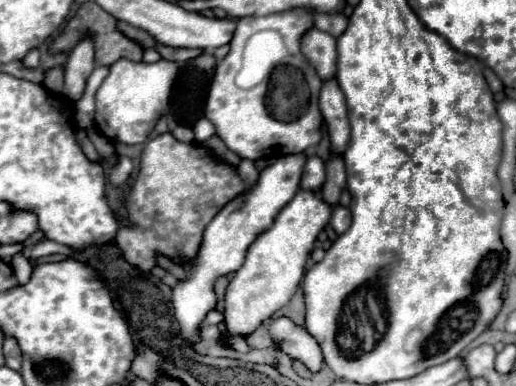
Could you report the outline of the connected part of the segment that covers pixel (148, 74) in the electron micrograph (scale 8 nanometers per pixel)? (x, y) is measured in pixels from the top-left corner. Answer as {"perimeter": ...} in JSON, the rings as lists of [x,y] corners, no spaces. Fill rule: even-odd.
{"perimeter":[[[119,59],[109,67],[109,75],[95,93],[95,125],[101,135],[111,141],[127,145],[145,143],[153,131],[157,119],[169,105],[171,85],[177,77],[177,65],[173,61],[159,59],[155,63]]]}

